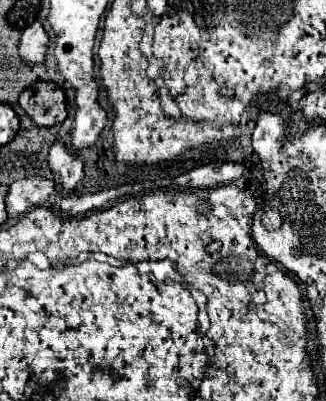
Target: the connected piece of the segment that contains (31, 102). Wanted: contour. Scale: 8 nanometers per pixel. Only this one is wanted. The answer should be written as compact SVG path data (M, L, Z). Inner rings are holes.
M33 83L19 95L19 105L37 127L53 127L65 121L65 93L55 83Z

